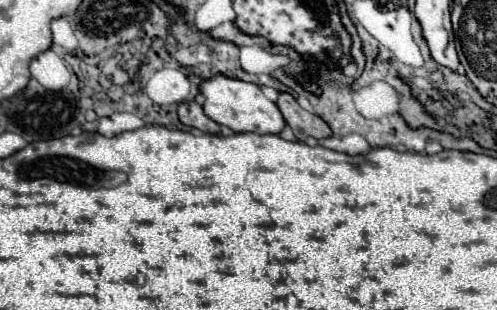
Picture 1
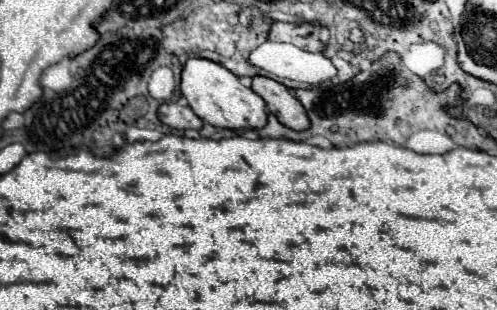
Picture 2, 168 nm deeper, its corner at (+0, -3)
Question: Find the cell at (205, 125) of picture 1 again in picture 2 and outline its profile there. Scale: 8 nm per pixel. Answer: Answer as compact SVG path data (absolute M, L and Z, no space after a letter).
M163 102L159 106L157 116L163 124L177 128L177 130L185 130L185 128L199 130L203 126L203 120L189 106L181 106L177 102Z

